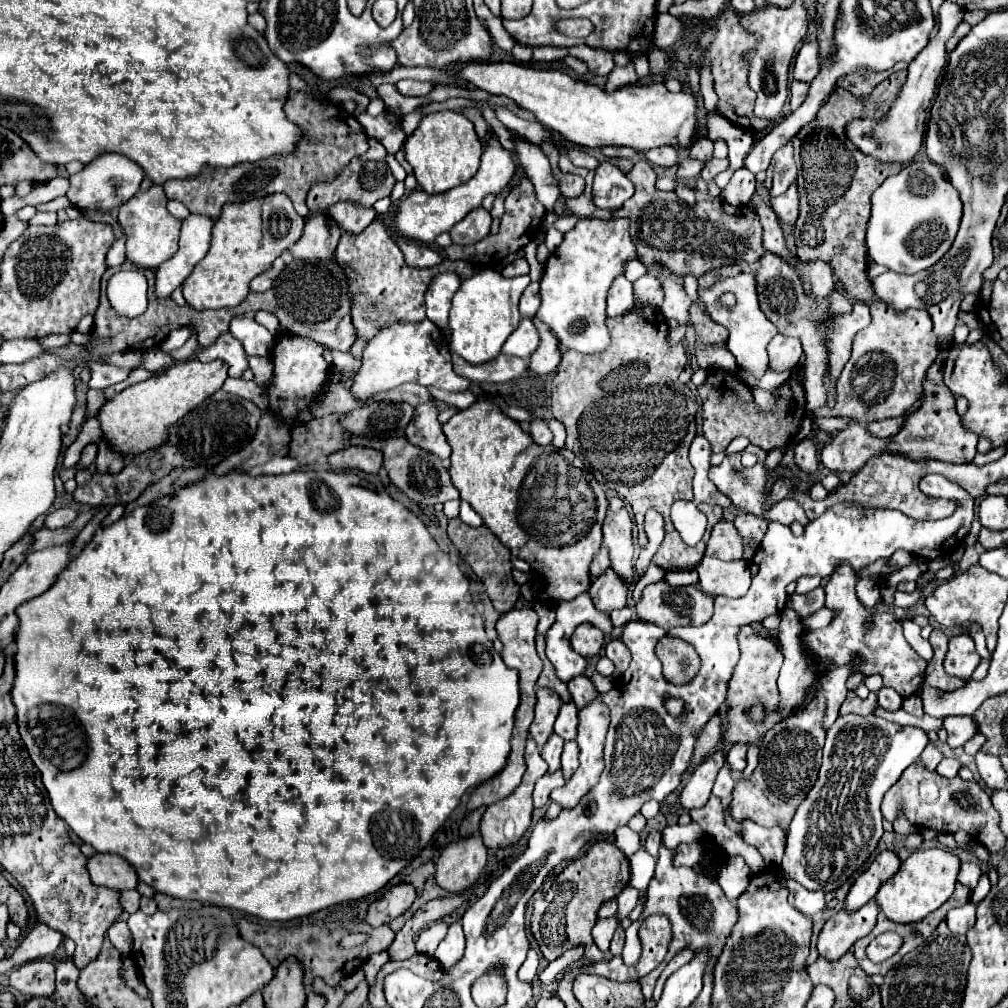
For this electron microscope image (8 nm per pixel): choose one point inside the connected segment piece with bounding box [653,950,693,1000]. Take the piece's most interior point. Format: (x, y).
(681, 958)

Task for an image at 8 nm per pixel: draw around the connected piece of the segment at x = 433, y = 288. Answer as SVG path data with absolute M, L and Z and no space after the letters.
M441 272L435 274L427 292L425 292L425 306L427 306L427 318L437 328L447 328L451 298L459 290L461 278L455 272Z

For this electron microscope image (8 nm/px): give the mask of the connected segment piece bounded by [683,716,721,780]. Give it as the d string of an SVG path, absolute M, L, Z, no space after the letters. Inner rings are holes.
M713 716L707 722L707 728L703 728L703 732L697 738L697 746L695 746L695 754L693 754L693 766L683 774L683 780L693 772L693 768L707 756L709 750L713 750L717 746L717 742L721 740L721 728L719 728L719 716Z

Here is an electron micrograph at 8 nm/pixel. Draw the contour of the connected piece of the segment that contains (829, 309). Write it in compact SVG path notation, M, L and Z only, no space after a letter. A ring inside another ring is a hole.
M765 252L759 262L757 262L757 270L755 270L755 280L757 280L757 294L759 294L759 306L763 310L763 314L775 324L777 332L783 336L793 336L801 340L803 352L805 352L805 372L807 372L807 382L805 382L805 400L807 400L807 408L815 410L819 406L827 404L827 386L825 386L825 374L827 374L827 348L825 348L825 336L823 336L823 328L821 328L821 320L833 312L839 314L849 314L853 310L851 302L841 294L841 292L833 292L827 300L809 300L803 294L801 288L801 280L795 274L795 270L781 260L781 256L775 256L771 252Z

